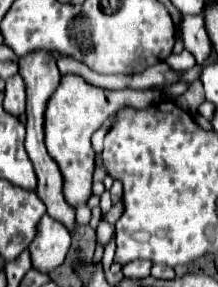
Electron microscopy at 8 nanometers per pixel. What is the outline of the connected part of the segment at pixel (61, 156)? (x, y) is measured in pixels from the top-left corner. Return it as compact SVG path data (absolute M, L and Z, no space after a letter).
M63 75L63 83L59 85L59 91L55 91L55 95L47 103L45 143L47 143L49 155L55 159L55 163L61 169L63 197L75 209L77 225L87 225L91 219L91 209L87 207L87 201L91 197L93 171L95 171L95 151L91 147L91 135L105 123L109 115L117 113L123 107L123 103L135 109L145 109L159 101L161 101L159 91L151 91L151 89L147 91L133 91L133 89L105 91L105 89L85 83L77 75Z

